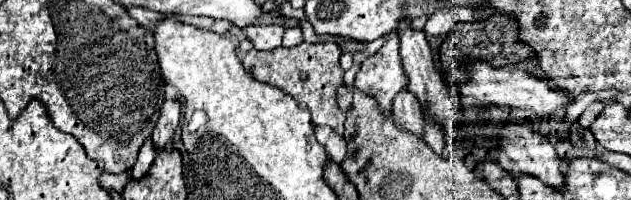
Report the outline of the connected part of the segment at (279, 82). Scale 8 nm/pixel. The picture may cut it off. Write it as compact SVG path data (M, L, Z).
M301 43L297 47L277 47L275 51L257 51L251 49L243 65L245 69L261 83L273 85L287 95L291 95L301 109L309 109L311 113L311 123L317 125L327 125L331 127L337 135L343 135L345 127L345 115L341 113L335 97L337 89L343 85L343 69L339 67L339 57L341 51L337 49L337 43Z

